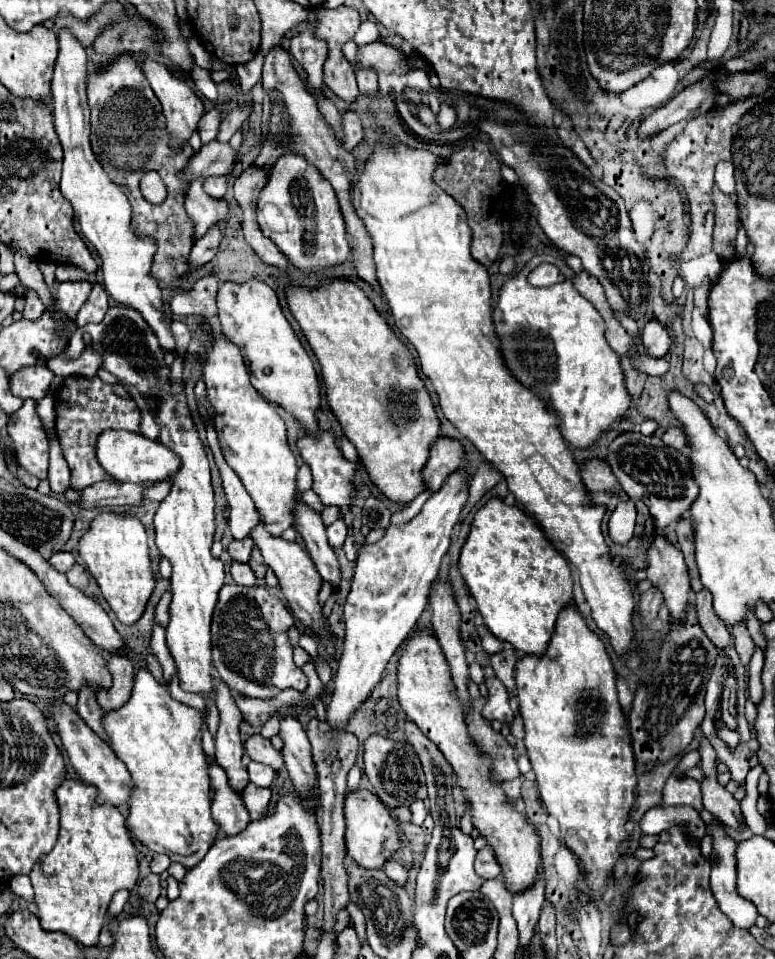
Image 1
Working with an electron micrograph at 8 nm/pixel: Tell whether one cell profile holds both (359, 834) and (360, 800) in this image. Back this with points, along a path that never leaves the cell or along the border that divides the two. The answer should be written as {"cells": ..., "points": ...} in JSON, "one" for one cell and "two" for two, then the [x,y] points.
{"cells":"one","points":[[369,817]]}

